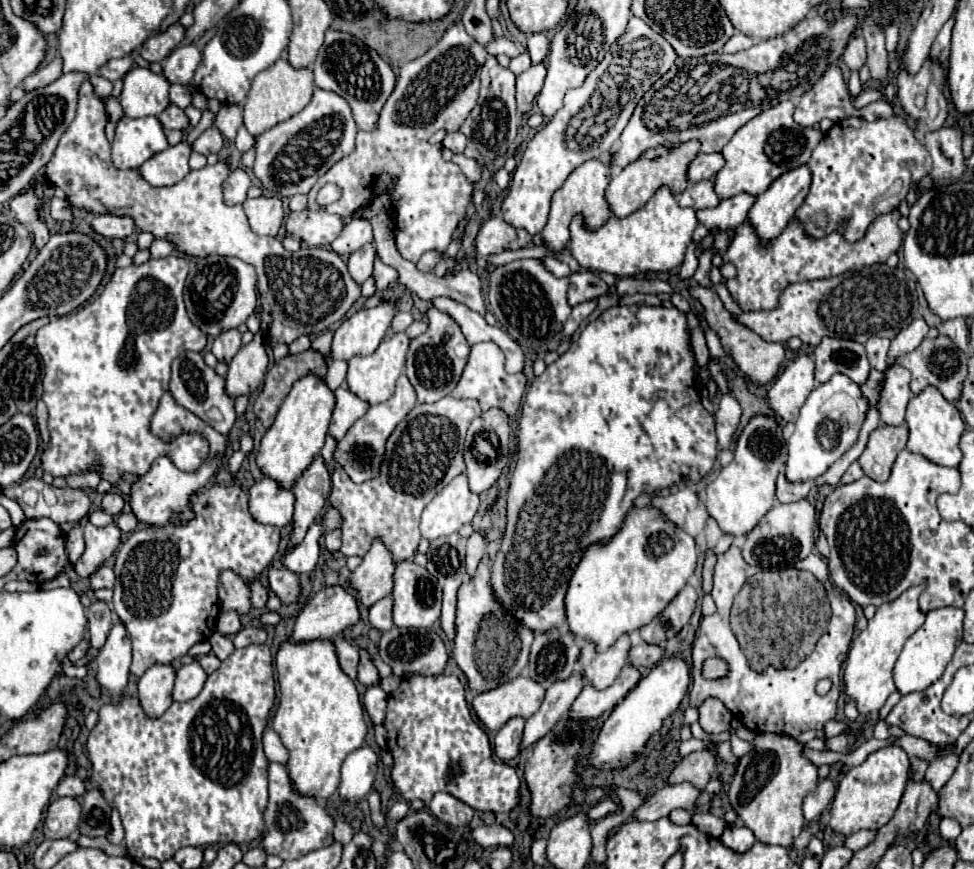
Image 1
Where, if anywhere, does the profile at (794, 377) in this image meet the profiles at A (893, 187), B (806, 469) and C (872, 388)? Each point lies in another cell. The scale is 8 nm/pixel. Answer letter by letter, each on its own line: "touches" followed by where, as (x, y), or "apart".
A: apart
B: touches (804, 401)
C: apart

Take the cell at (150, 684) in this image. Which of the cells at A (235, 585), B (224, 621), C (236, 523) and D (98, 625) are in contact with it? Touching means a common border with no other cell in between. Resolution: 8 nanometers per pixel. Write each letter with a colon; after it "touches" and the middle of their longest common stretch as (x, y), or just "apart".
A: apart
B: apart
C: touches (155, 664)
D: apart

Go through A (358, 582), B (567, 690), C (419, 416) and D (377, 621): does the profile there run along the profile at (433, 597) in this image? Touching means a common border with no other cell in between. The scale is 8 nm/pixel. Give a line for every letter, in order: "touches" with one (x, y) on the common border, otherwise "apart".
A: touches (392, 578)
B: apart
C: touches (405, 559)
D: touches (392, 609)

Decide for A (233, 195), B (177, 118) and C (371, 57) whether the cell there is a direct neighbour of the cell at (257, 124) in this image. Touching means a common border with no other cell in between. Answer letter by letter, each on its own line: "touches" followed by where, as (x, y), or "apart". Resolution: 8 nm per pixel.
A: apart
B: apart
C: touches (313, 76)

